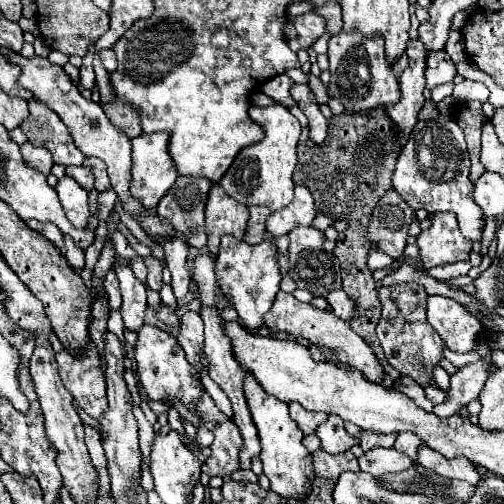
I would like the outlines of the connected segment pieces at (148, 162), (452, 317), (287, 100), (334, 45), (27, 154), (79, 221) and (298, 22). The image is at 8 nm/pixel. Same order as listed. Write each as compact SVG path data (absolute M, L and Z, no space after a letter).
M155 132L155 134L141 134L131 140L133 144L133 166L131 166L131 196L137 198L145 210L157 212L159 200L165 196L165 192L175 184L177 180L177 170L173 166L173 160L167 152L167 138L169 134L165 132Z
M429 296L427 320L447 342L447 348L461 354L475 348L477 336L483 330L481 322L473 314L447 296Z
M279 74L279 76L273 76L273 78L265 80L265 82L261 82L259 90L265 92L267 96L271 96L277 104L283 104L283 106L291 108L291 106L295 106L295 100L289 94L291 86L293 86L293 80L289 76L285 76L285 74Z
M341 30L329 40L329 64L329 96L337 96L347 110L363 112L375 106L395 104L399 100L399 78L393 74L393 64L389 64L385 58L383 40L379 36L363 38L359 30L355 30L355 34Z
M25 142L21 146L21 154L23 154L23 160L33 168L33 170L39 170L41 174L49 176L51 172L51 166L53 166L53 160L51 160L51 154L47 148L37 148L33 146L31 142Z
M61 178L57 184L57 194L61 200L61 206L67 214L67 218L73 222L73 226L87 226L89 224L89 192L83 190L75 180Z
M307 12L301 14L297 18L293 18L295 30L297 30L297 38L289 42L289 46L297 52L297 50L307 50L311 48L317 38L325 32L325 18L321 18L317 12Z

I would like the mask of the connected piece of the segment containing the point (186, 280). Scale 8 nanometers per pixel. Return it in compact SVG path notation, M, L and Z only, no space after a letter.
M169 238L169 240L163 240L161 246L165 250L165 264L173 276L173 282L171 282L173 294L175 294L177 302L181 302L189 290L189 284L191 284L189 260L187 260L189 244L181 238Z

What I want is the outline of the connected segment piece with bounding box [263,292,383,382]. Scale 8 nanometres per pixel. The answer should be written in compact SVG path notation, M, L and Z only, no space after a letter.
M279 292L275 302L273 302L273 308L263 316L263 320L265 320L265 326L271 330L271 334L287 332L287 334L291 334L295 338L305 338L311 344L327 346L327 350L331 350L335 354L335 356L331 356L331 362L353 366L353 368L361 370L367 380L381 382L383 368L377 362L377 358L371 352L371 348L365 344L365 340L359 334L355 334L349 328L347 322L343 322L341 318L335 318L335 314L331 314L327 310L321 310L321 308L317 308L313 304L303 304L289 292Z

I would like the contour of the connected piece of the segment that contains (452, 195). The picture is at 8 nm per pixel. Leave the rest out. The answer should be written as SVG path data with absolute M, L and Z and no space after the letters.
M439 114L433 120L419 120L415 124L407 146L403 146L399 154L393 172L393 188L413 210L425 208L429 214L455 212L463 236L469 240L481 240L485 220L473 200L473 182L469 180L469 152L463 130L453 116Z

